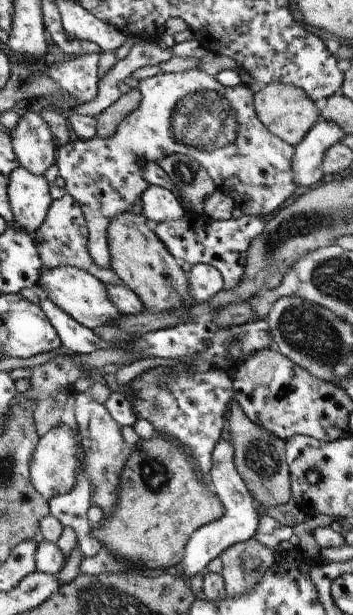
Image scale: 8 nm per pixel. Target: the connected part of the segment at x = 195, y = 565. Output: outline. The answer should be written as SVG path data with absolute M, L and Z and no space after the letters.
M222 439L212 449L208 479L208 486L222 505L223 515L219 519L196 529L188 537L188 541L184 545L184 551L182 551L182 559L179 562L186 580L204 571L209 561L220 556L220 553L224 552L230 545L253 538L254 533L256 533L256 527L258 527L258 519L260 519L260 513L256 509L256 505L258 505L256 499L248 493L246 485L244 485L235 471L233 449L229 441Z

